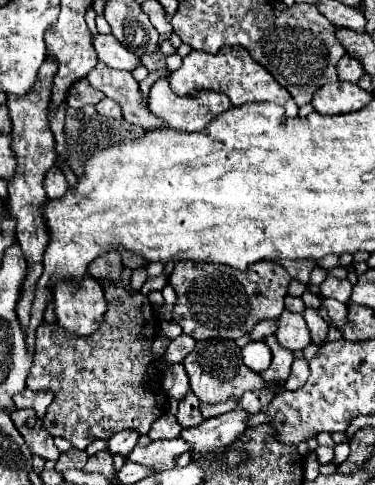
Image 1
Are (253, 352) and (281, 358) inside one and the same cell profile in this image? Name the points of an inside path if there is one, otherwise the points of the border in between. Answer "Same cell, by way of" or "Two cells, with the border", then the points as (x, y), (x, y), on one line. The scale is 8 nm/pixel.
Two cells, with the border (260, 374), (266, 371), (266, 369), (270, 367), (271, 363), (270, 346), (267, 343), (264, 343), (263, 340)

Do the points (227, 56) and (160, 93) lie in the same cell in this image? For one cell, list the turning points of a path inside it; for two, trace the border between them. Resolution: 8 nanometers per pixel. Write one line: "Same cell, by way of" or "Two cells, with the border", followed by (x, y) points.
Two cells, with the border (169, 76), (170, 87), (176, 95), (190, 96), (199, 90), (221, 91), (227, 95), (227, 98), (230, 98), (233, 106)

